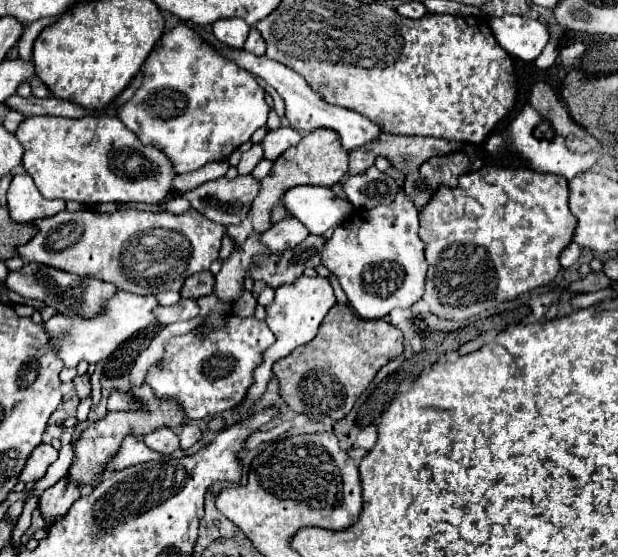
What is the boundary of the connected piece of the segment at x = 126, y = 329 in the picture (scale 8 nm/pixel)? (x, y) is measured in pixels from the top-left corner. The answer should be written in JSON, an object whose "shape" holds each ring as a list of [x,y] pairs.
{"shape":[[[118,291],[118,295],[114,295],[114,301],[110,299],[106,313],[94,319],[66,317],[66,315],[56,313],[44,325],[48,333],[52,335],[52,343],[60,347],[58,355],[64,361],[64,367],[76,367],[80,361],[98,363],[100,359],[108,357],[130,335],[134,335],[140,329],[146,329],[156,319],[152,313],[154,307],[158,307],[158,299],[154,295],[136,295],[128,291]]]}

